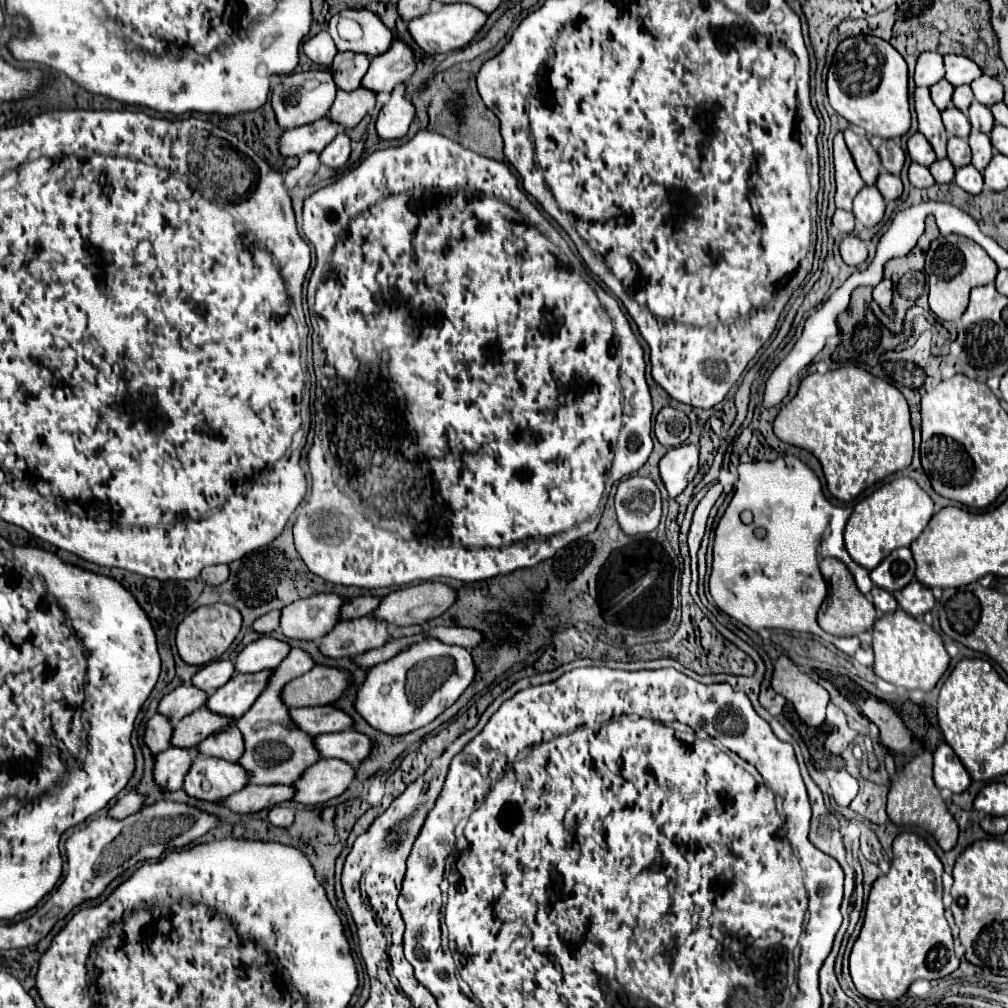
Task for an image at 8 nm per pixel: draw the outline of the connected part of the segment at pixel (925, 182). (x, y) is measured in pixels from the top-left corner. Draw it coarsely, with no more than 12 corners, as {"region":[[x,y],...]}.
{"region":[[912,163],[908,181],[912,187],[926,189],[936,181],[928,167]]}

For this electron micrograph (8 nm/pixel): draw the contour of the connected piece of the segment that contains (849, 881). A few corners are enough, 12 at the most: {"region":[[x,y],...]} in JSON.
{"region":[[808,791],[812,805],[810,841],[834,857],[846,875],[846,903],[854,891],[854,869],[846,861],[838,819]]}

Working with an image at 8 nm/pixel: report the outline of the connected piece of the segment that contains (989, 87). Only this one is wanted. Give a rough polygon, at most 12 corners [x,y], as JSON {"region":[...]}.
{"region":[[982,75],[970,83],[974,99],[986,107],[1000,103],[1004,87]]}

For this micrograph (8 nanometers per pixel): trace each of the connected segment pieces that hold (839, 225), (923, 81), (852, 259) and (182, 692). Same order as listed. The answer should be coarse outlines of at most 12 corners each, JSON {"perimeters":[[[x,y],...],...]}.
{"perimeters":[[[842,209],[832,215],[840,233],[854,231],[854,215]],[[922,53],[914,83],[930,87],[942,79],[942,55]],[[860,237],[840,241],[840,257],[846,265],[860,265],[868,251]],[[180,685],[162,697],[158,715],[174,725],[206,703],[204,691]]]}

